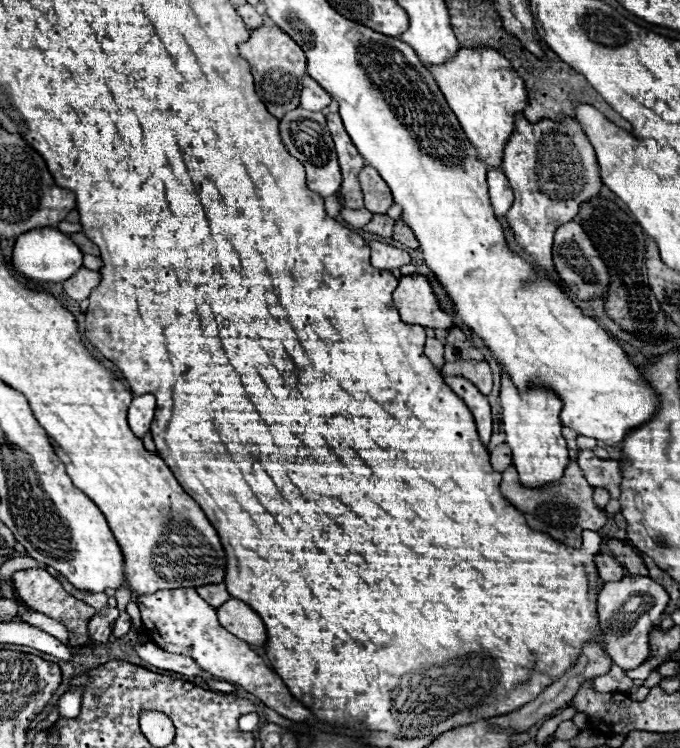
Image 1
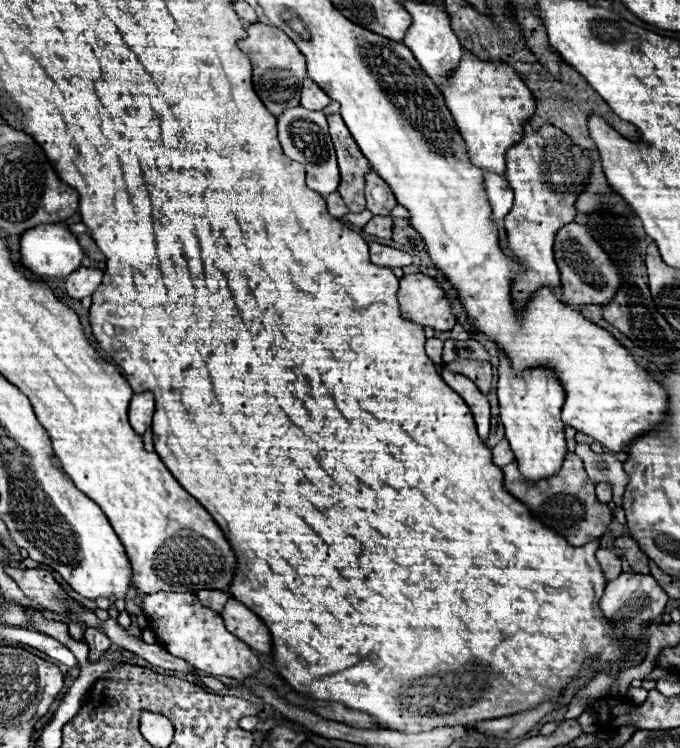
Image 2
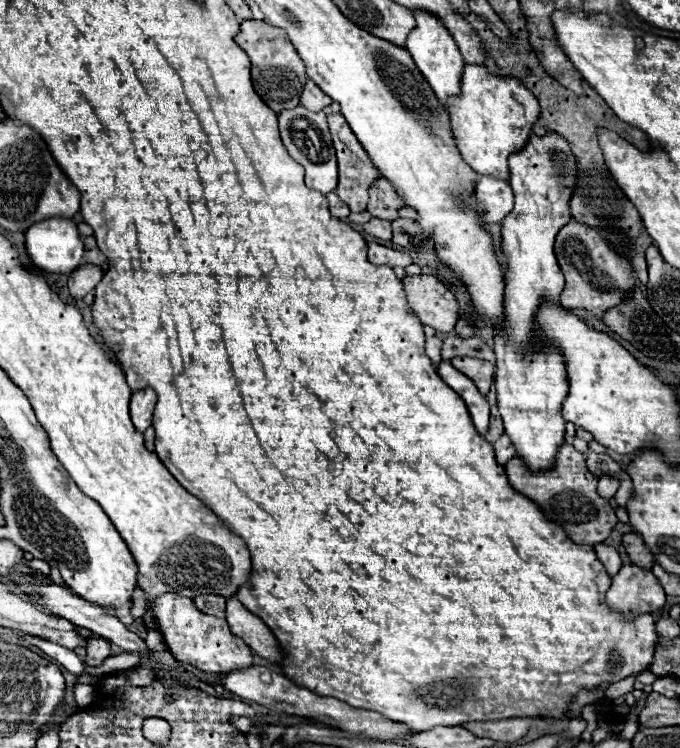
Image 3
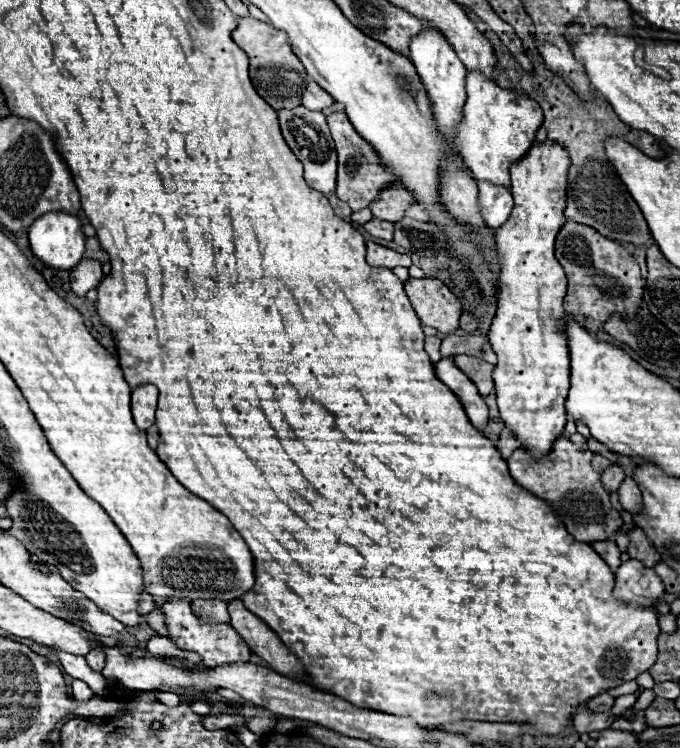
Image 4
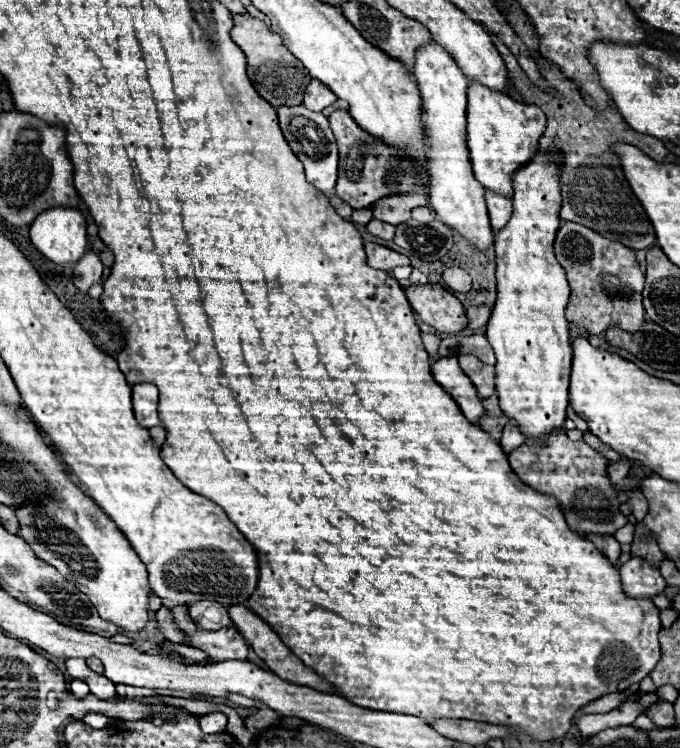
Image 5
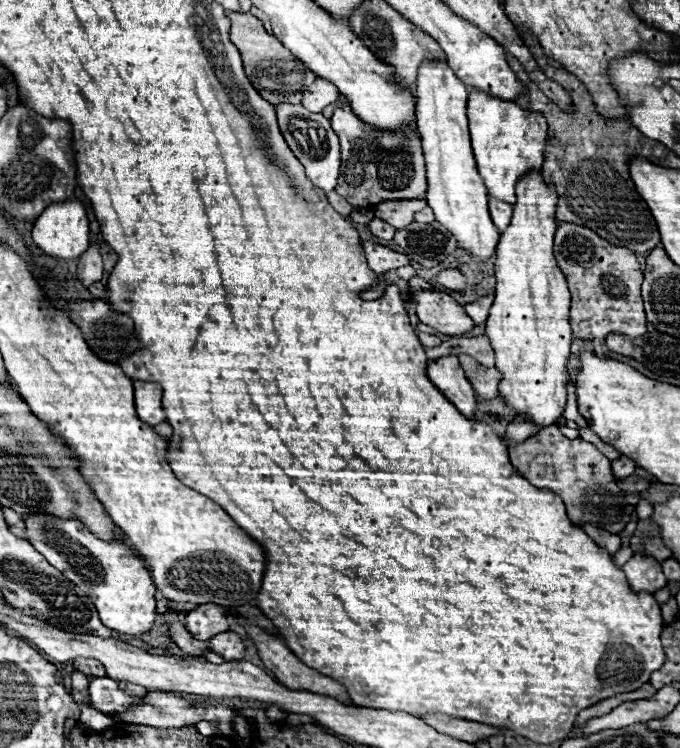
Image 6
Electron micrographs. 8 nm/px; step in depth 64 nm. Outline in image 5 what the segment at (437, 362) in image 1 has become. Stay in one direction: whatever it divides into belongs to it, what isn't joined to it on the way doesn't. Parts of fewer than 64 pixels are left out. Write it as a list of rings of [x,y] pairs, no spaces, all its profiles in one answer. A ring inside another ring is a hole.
[[[422,332],[422,342],[424,342],[424,346],[426,346],[426,352],[430,354],[430,358],[432,360],[438,360],[438,346],[440,346],[440,338],[438,336],[434,336],[434,334],[424,334]]]

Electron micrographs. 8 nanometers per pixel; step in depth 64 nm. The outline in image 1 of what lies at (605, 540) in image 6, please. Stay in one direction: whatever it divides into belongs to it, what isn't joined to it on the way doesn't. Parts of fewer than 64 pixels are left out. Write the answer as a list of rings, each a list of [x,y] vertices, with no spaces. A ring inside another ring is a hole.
[[[596,554],[596,566],[598,566],[602,582],[614,582],[624,576],[622,566],[618,566],[618,562],[610,558],[610,554]]]

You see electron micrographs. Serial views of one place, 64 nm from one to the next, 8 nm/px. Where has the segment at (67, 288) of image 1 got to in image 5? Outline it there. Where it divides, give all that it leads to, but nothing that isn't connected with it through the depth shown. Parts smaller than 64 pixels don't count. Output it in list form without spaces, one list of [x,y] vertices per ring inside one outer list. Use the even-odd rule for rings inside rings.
[[[90,250],[78,260],[78,264],[74,268],[74,286],[78,290],[86,292],[92,284],[100,282],[100,278],[102,278],[102,262],[100,262],[98,254]]]

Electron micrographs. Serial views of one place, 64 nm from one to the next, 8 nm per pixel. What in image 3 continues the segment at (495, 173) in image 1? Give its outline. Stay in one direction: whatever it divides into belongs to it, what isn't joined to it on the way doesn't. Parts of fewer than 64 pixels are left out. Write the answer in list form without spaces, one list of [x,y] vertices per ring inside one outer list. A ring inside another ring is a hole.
[[[480,176],[476,180],[476,200],[484,224],[500,224],[514,206],[510,184],[488,176]]]

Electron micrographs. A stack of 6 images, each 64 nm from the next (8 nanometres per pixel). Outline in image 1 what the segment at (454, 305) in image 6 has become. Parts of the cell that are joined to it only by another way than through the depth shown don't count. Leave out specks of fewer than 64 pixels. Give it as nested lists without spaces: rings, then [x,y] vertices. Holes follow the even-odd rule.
[[[412,274],[402,276],[394,290],[394,304],[400,318],[408,324],[420,324],[426,328],[452,328],[452,316],[444,312],[426,276]]]

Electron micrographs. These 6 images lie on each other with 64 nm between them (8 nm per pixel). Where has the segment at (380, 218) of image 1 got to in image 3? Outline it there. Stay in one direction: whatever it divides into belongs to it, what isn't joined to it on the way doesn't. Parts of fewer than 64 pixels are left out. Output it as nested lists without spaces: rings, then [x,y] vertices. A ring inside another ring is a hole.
[[[372,218],[370,222],[364,224],[364,230],[370,234],[370,236],[376,236],[376,238],[382,238],[382,240],[390,240],[392,238],[392,226],[388,220],[380,220],[380,218]]]

